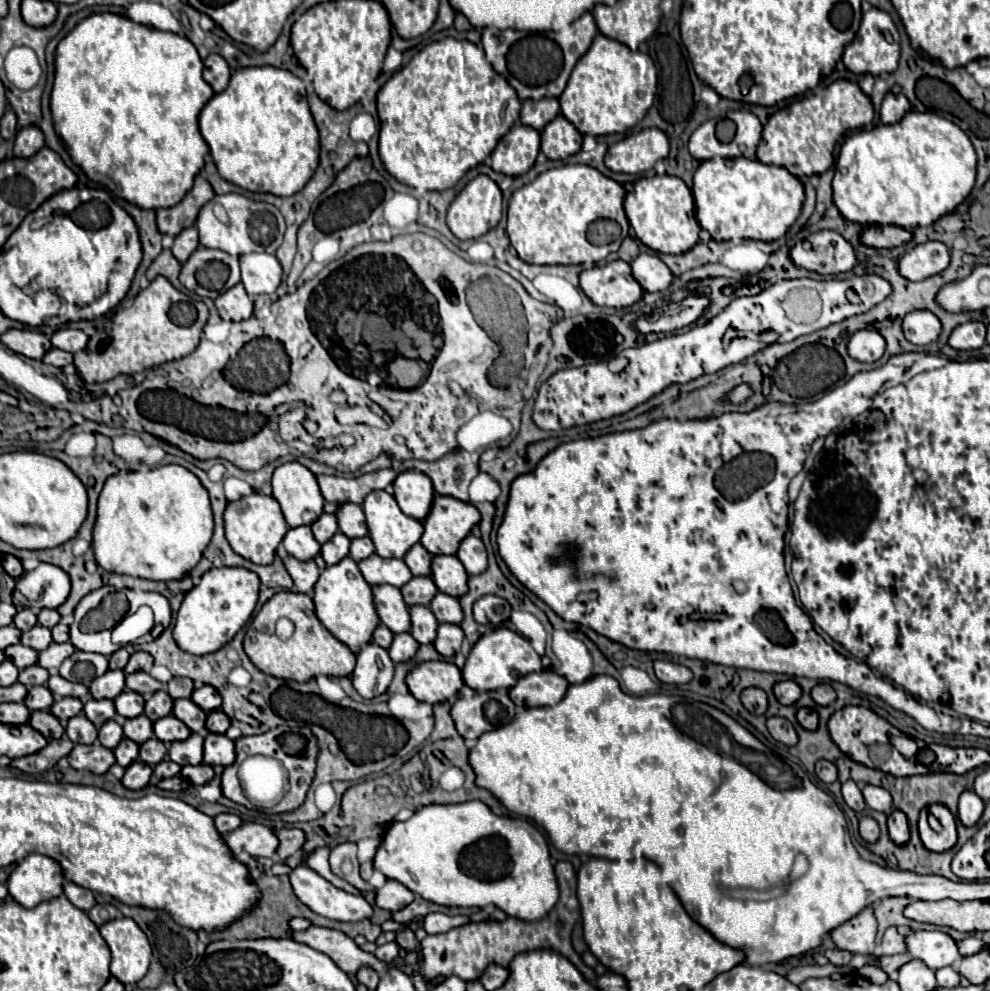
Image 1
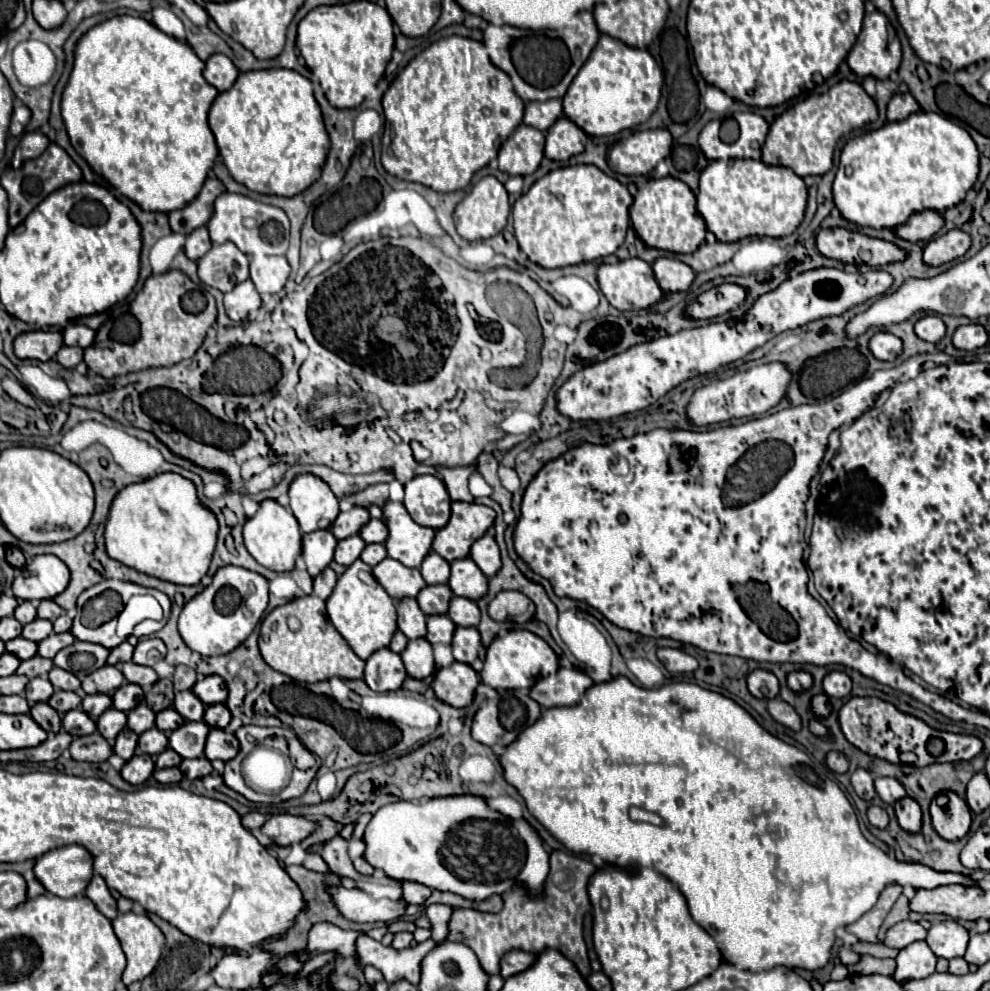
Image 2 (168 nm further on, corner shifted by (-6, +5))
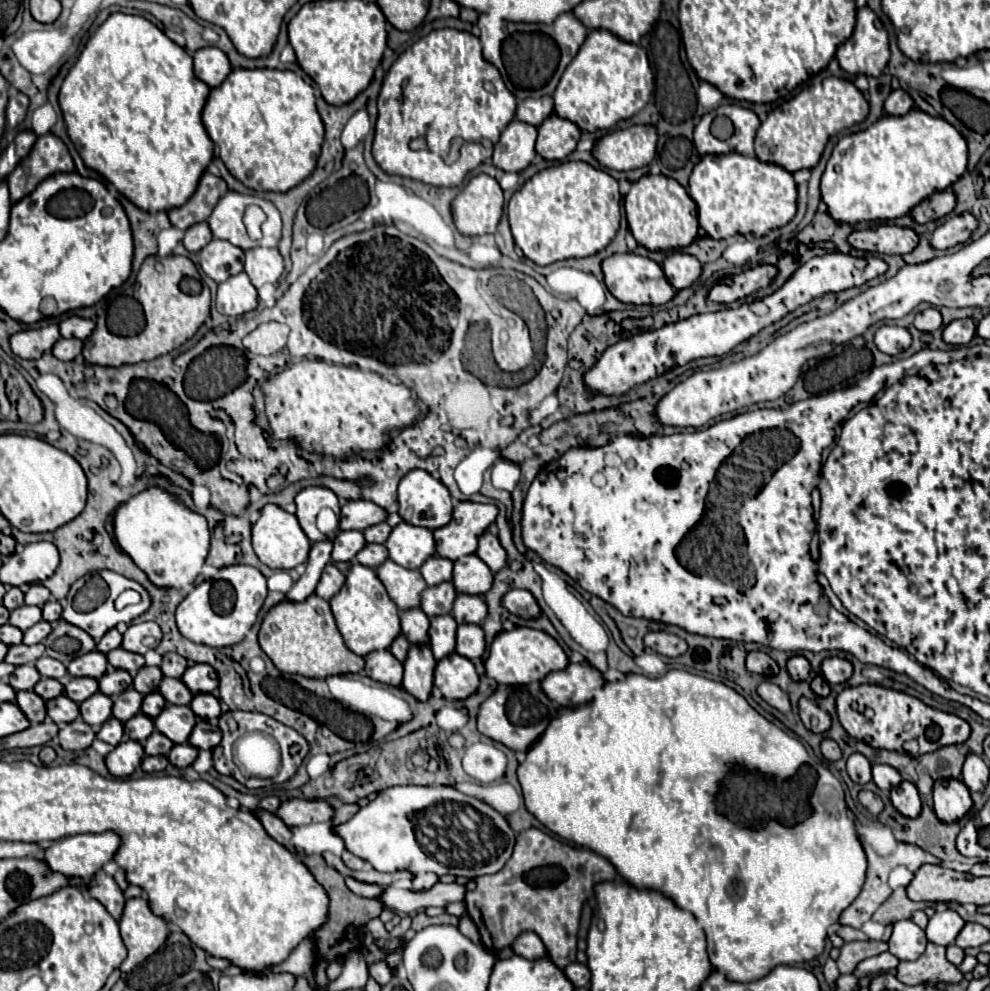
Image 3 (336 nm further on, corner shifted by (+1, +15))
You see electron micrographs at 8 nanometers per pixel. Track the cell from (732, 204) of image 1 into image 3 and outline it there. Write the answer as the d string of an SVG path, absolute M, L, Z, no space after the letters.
M741 153L705 155L695 165L687 191L697 203L699 225L711 239L725 239L737 233L763 237L787 225L797 211L797 185L793 175L779 165L763 163Z

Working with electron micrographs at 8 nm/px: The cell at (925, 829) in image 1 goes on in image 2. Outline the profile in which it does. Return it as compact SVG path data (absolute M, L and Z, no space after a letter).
M952 791L944 793L948 797L948 815L944 813L942 807L932 801L930 805L930 817L936 833L946 839L946 841L956 841L962 839L968 829L970 829L970 809L962 797L958 797Z

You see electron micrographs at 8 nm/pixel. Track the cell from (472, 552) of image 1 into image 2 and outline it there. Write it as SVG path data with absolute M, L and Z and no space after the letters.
M484 535L476 539L470 549L470 559L480 567L486 577L492 577L500 569L500 551L494 537Z

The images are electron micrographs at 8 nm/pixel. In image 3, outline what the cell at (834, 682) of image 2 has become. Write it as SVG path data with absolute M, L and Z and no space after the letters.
M829 657L821 665L821 673L829 683L845 683L853 673L853 665L841 657Z

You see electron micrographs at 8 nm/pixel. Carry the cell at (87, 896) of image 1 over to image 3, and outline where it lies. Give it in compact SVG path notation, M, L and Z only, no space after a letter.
M99 871L91 879L87 893L89 893L89 897L97 899L117 921L121 919L123 907L125 907L125 897L113 877L107 877L103 871Z

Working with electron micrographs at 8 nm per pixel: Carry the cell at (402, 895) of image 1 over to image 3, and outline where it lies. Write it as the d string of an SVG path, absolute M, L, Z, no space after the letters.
M419 873L419 875L415 875L415 879L413 879L413 889L415 889L415 891L427 891L427 889L431 889L437 881L439 881L439 877L437 877L435 873Z

